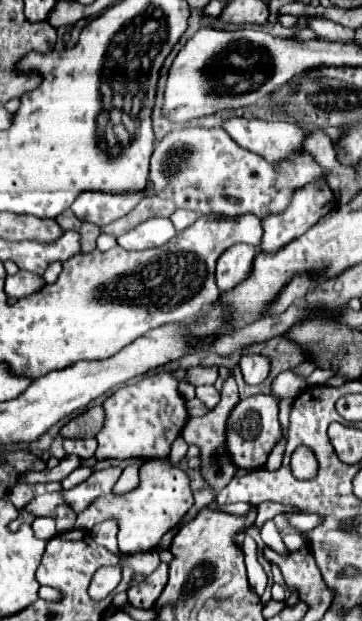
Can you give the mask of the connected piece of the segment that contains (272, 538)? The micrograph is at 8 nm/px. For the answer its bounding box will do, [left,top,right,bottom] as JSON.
[261,520,289,556]

